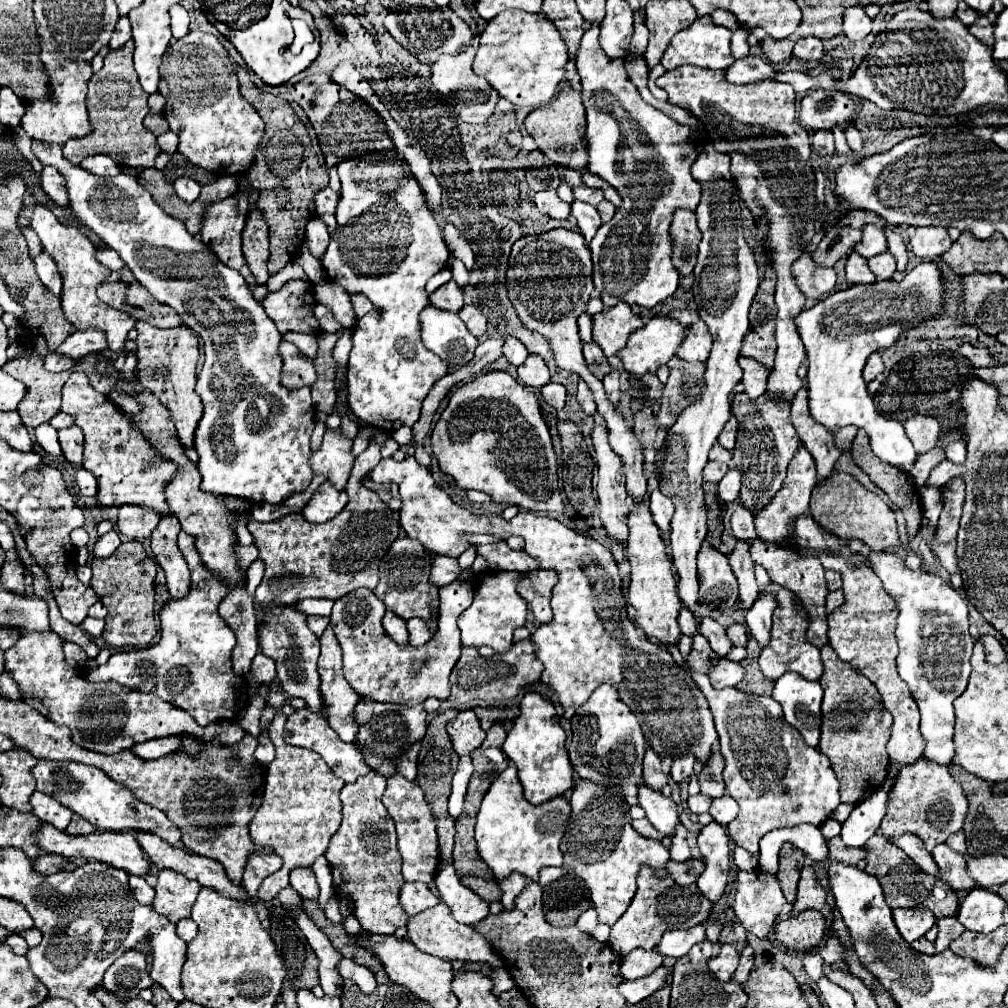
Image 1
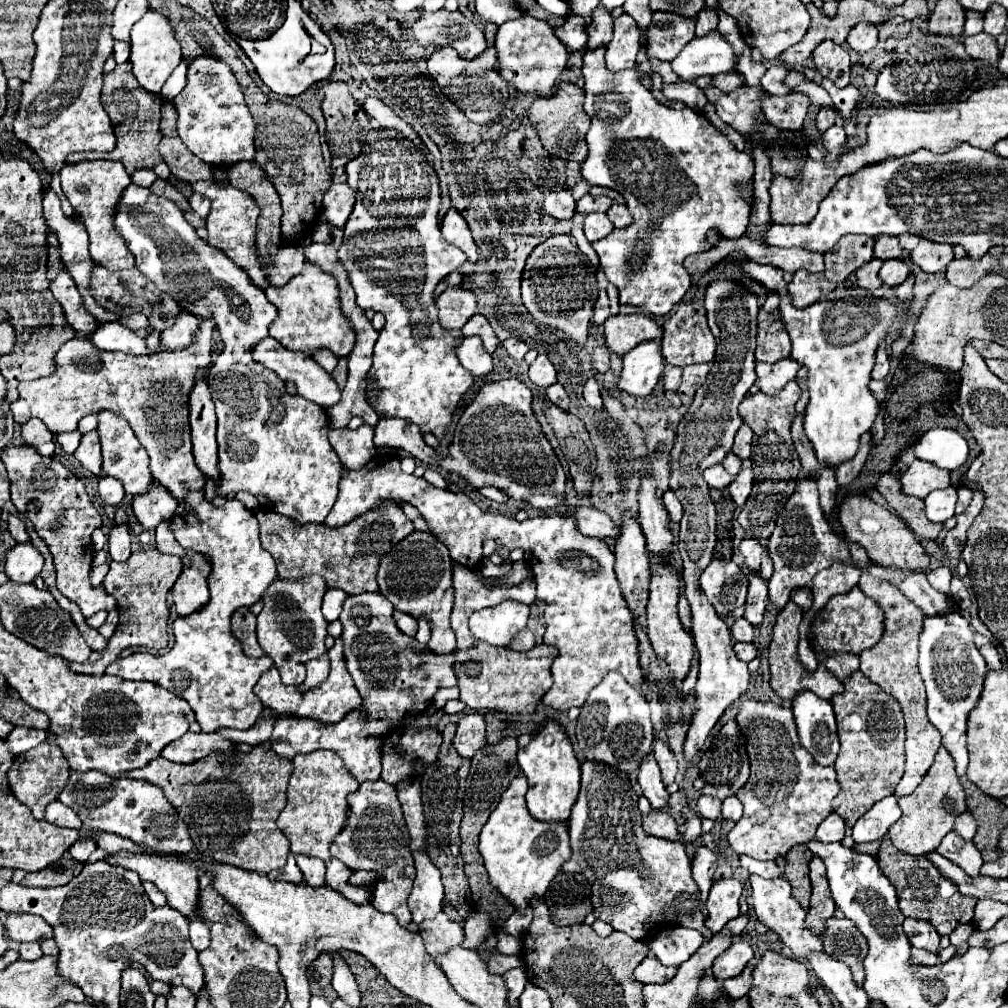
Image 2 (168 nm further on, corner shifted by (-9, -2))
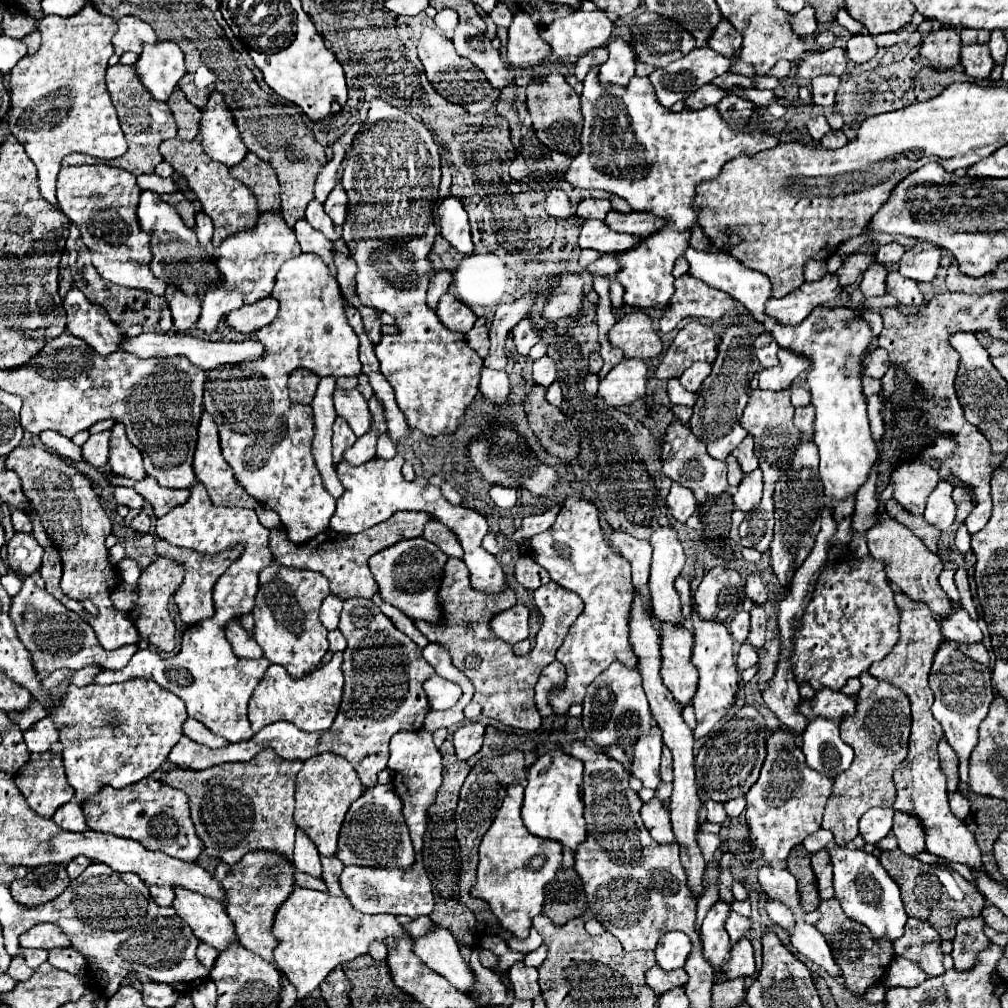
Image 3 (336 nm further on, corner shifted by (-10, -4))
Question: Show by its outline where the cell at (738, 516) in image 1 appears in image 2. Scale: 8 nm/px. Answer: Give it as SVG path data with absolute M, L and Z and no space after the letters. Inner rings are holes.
M743 539L741 541L741 555L745 557L745 567L749 571L759 571L761 569L761 543L757 539Z

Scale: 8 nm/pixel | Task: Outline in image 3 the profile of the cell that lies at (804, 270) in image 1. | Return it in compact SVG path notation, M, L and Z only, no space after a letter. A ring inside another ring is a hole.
M826 273L820 281L804 283L782 299L770 299L766 303L766 313L784 325L798 325L810 315L814 307L832 301L840 291L842 287L838 277L834 273Z

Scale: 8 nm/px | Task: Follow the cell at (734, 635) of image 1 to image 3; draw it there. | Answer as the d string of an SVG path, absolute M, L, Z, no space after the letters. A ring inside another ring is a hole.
M740 611L732 623L730 623L730 633L738 643L746 643L748 633L750 633L750 615L746 611Z

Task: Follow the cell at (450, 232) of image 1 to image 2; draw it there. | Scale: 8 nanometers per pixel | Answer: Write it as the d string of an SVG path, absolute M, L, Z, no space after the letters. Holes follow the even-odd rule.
M451 207L451 209L447 211L447 215L443 217L441 233L443 233L443 237L445 237L449 243L457 245L457 247L467 255L467 259L469 259L471 263L475 263L475 261L479 259L479 255L477 255L477 245L475 245L475 241L473 241L473 237L471 237L471 231L469 231L469 227L467 227L467 221L463 219L463 215L461 215L455 207Z

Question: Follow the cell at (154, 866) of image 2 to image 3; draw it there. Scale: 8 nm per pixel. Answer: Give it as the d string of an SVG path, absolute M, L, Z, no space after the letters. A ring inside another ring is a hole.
M174 887L174 895L172 907L176 909L176 915L192 927L200 941L216 947L218 951L226 949L230 941L236 941L232 919L226 915L220 901L182 887Z

